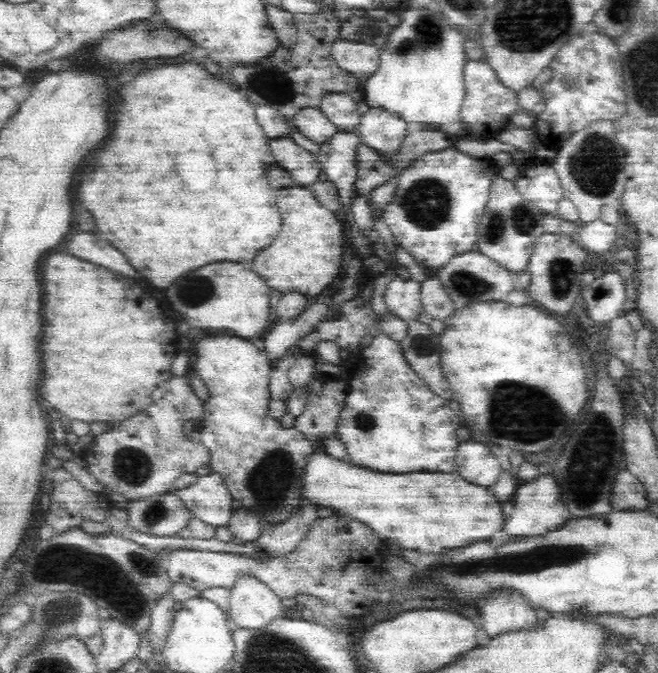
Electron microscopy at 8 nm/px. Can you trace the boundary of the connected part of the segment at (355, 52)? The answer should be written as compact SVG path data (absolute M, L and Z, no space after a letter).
M336 38L331 45L332 56L338 66L359 76L374 72L379 66L379 47L346 38Z

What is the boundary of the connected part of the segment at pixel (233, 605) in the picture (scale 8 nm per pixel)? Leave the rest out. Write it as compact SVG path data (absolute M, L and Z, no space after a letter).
M242 579L230 590L229 615L238 629L264 630L273 618L282 616L281 598L254 579Z

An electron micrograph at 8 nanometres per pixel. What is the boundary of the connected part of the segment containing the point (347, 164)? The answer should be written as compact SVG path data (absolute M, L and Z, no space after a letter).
M338 132L327 143L322 143L318 152L315 153L318 166L322 172L326 173L326 176L330 180L337 183L337 187L341 191L342 204L348 202L348 188L350 188L350 182L354 178L354 146L359 143L359 137L356 133Z

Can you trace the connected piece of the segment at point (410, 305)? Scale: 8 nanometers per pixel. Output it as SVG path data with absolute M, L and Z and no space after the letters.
M402 279L390 280L382 292L382 302L388 312L405 321L414 320L420 312L418 284Z

